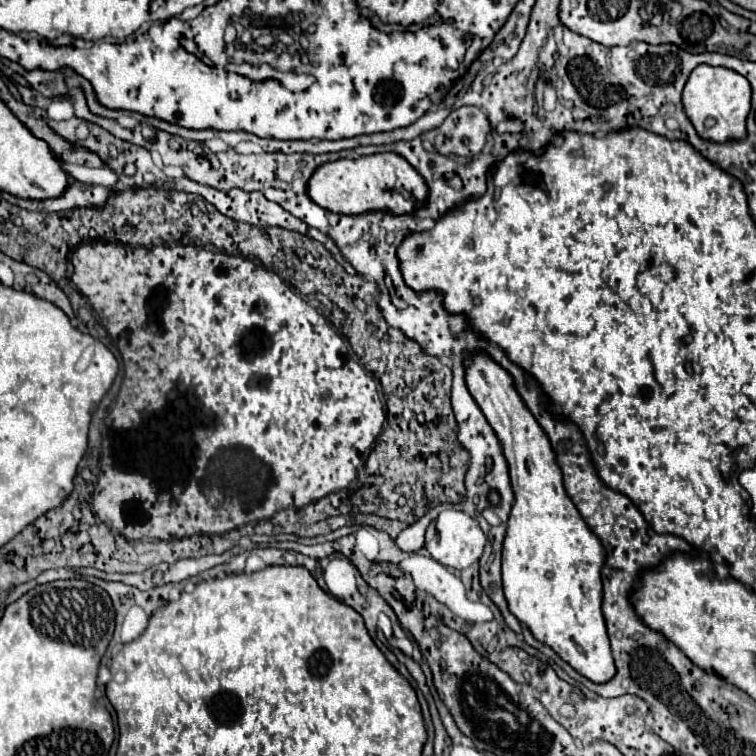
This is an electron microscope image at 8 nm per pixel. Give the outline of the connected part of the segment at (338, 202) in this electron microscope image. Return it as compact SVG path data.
M383 152L355 160L341 158L319 166L307 182L307 194L321 208L339 214L363 214L369 210L405 214L413 212L425 202L427 186L403 156L395 152Z

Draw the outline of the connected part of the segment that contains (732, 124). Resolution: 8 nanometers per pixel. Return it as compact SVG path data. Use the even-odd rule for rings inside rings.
M701 64L697 66L683 90L683 106L687 118L693 122L697 134L711 142L725 142L725 140L739 140L747 136L745 118L751 110L751 86L745 76L729 70L729 68L715 68ZM707 120L713 120L713 126L707 126Z

